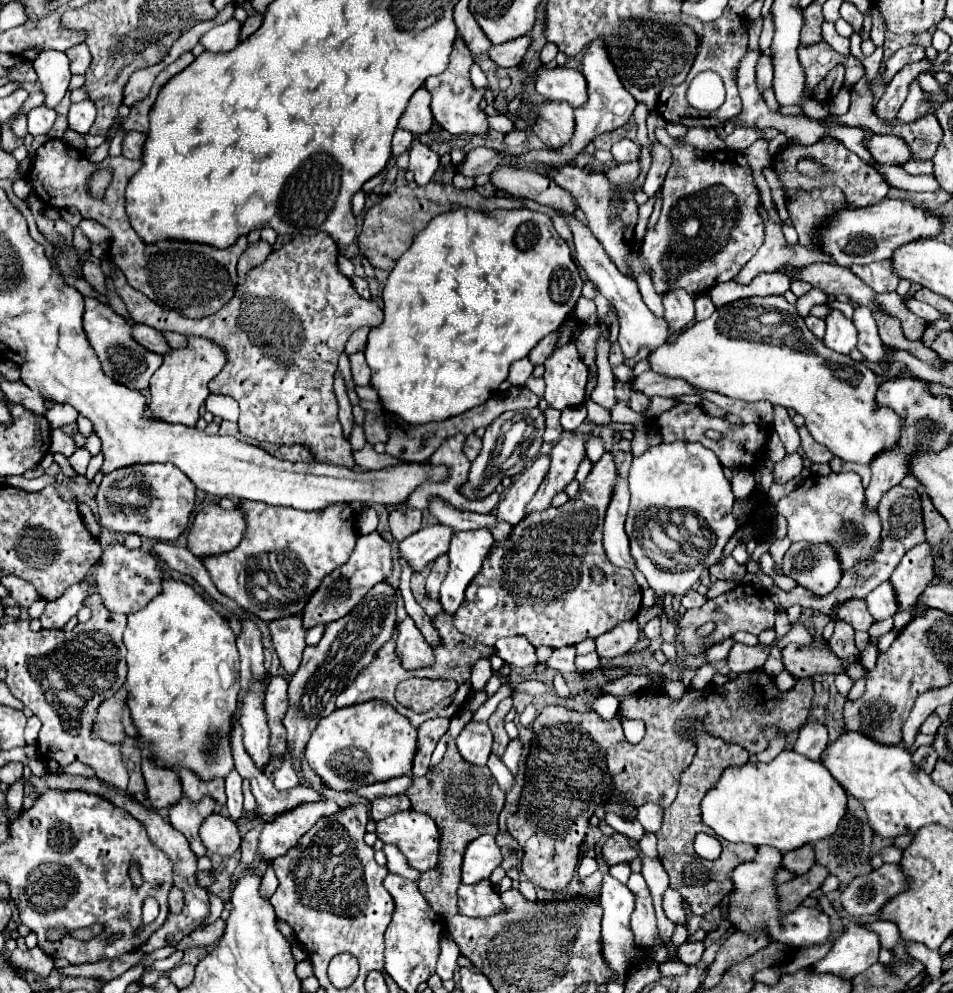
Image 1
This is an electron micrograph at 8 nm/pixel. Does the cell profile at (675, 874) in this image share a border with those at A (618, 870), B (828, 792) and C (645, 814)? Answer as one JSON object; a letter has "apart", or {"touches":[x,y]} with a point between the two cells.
{"A":"apart","B":{"touches":[709,790]},"C":{"touches":[662,820]}}

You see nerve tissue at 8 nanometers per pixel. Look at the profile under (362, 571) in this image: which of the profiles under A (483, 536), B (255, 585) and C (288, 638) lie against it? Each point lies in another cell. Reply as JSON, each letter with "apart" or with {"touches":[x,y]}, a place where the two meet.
{"A":"apart","B":{"touches":[330,574]},"C":{"touches":[301,622]}}

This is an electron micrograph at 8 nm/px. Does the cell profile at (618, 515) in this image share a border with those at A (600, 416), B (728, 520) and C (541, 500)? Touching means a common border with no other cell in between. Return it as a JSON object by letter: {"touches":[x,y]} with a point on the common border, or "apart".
{"A":"apart","B":{"touches":[629,493]},"C":"apart"}

